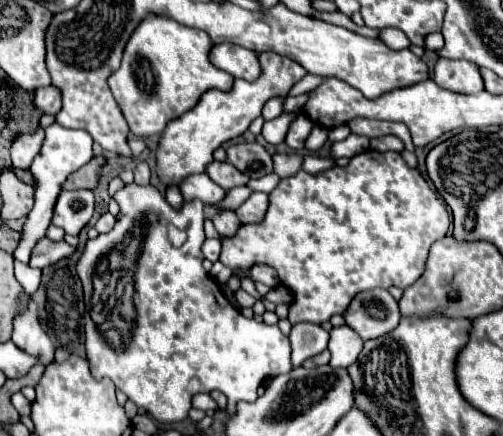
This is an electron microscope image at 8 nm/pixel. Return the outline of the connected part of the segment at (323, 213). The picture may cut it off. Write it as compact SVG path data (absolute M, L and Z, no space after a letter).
M365 150L361 154L355 154L347 166L335 166L331 170L325 170L325 172L319 172L319 174L307 174L303 170L299 170L295 176L289 176L289 178L283 178L277 188L269 194L269 210L265 214L265 218L257 224L241 224L241 228L237 230L235 236L229 236L229 238L221 238L221 256L219 260L231 268L233 276L241 278L237 272L243 270L243 272L249 272L253 266L257 264L265 264L265 266L271 266L277 270L277 276L281 280L283 286L287 286L291 292L293 292L293 304L289 308L289 322L291 324L297 324L297 322L313 322L313 324L321 324L325 320L329 320L333 314L343 314L351 302L351 298L357 294L357 292L363 292L363 290L373 290L373 288L391 288L391 286L397 286L397 288L407 288L411 286L421 274L423 274L423 268L425 268L425 260L427 260L427 254L429 254L429 248L439 240L443 238L443 234L447 232L449 228L449 208L447 204L443 202L443 198L439 196L439 192L435 192L429 182L421 176L419 170L415 168L409 168L403 158L399 156L399 152L377 152L377 150Z

